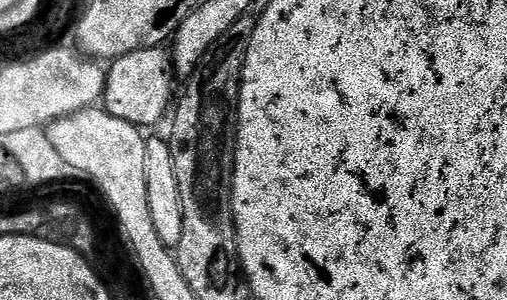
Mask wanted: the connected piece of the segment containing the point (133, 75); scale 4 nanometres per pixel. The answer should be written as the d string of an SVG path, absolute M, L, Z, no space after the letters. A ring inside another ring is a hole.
M152 47L127 53L108 64L103 96L104 110L138 129L153 127L165 114L165 118L170 114L171 104L175 99L173 79L175 80L173 60L168 50Z

